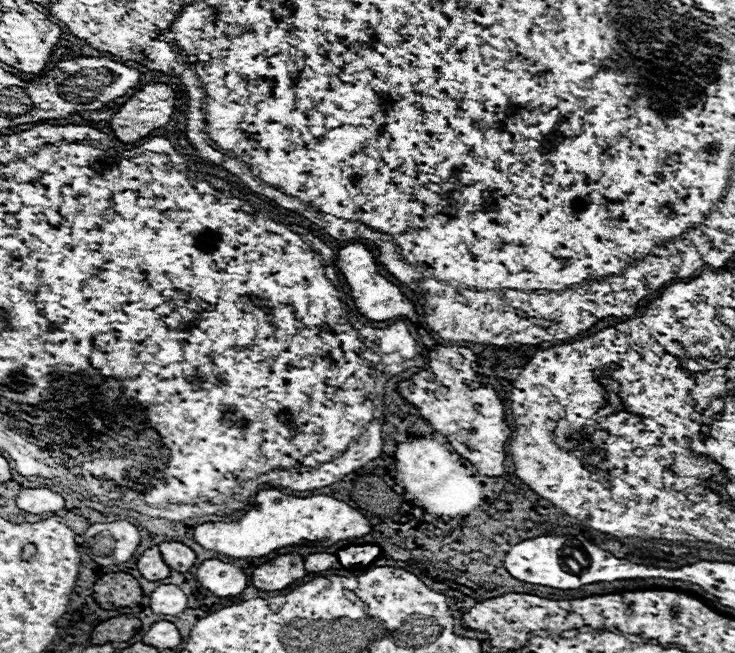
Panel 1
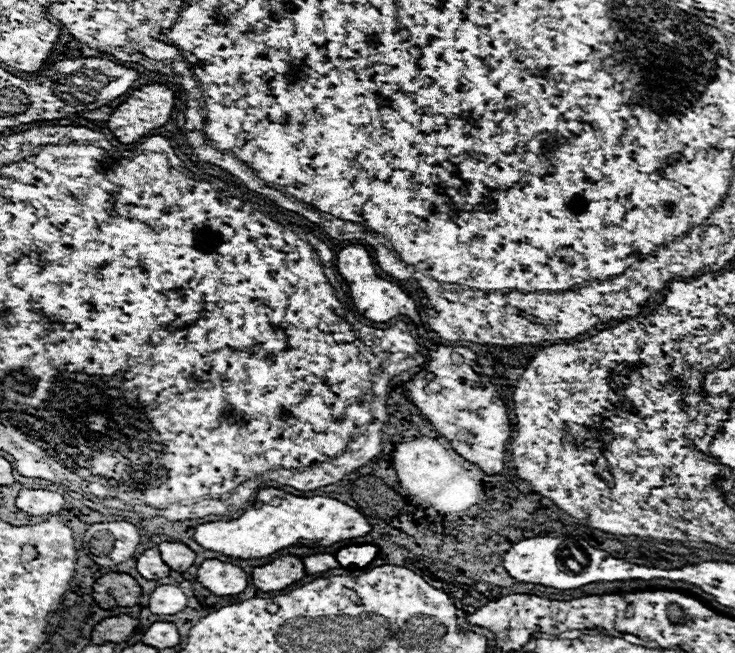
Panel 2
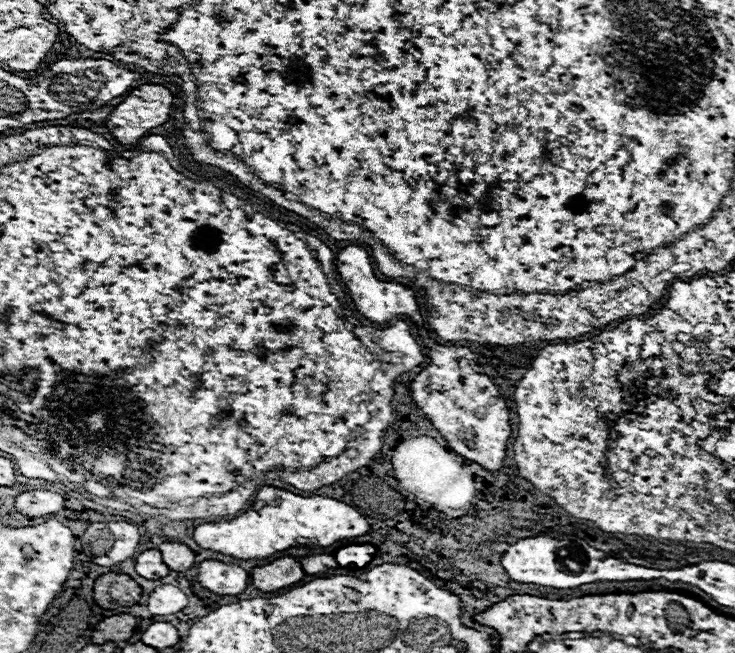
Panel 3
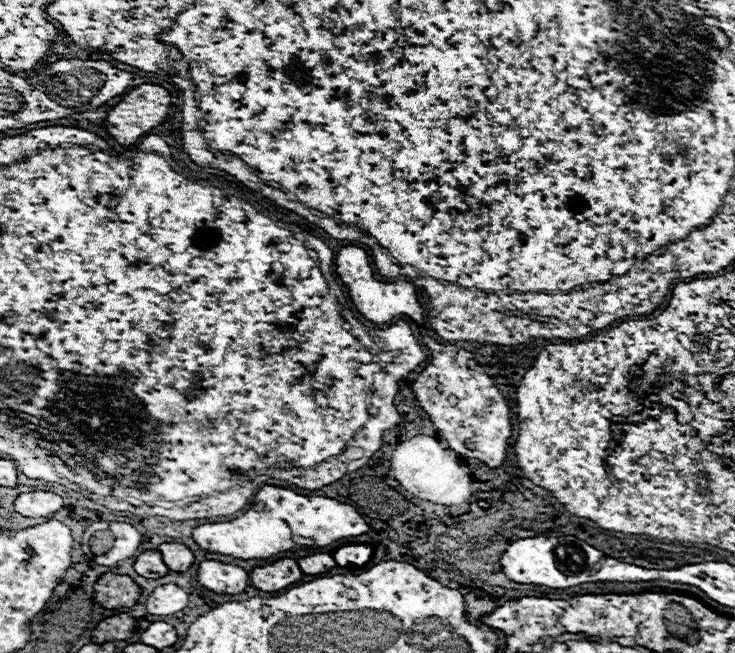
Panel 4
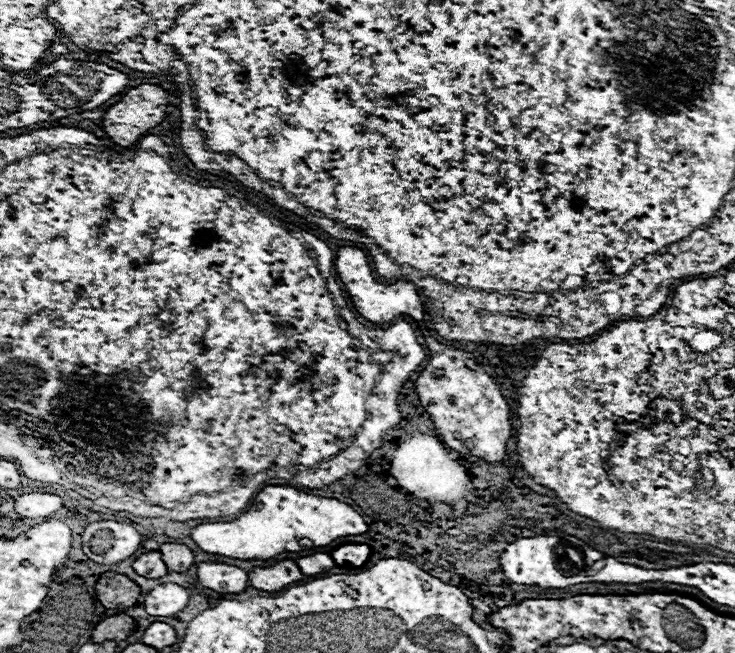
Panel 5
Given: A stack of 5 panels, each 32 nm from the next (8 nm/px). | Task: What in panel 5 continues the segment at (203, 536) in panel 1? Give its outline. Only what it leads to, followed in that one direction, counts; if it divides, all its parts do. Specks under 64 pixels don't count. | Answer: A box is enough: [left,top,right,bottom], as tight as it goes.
[192,486,368,560]

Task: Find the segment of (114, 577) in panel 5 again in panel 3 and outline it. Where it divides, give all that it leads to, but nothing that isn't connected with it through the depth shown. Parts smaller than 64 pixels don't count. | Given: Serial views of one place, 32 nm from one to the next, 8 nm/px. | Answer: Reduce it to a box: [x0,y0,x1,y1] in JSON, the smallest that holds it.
[94,572,142,610]

